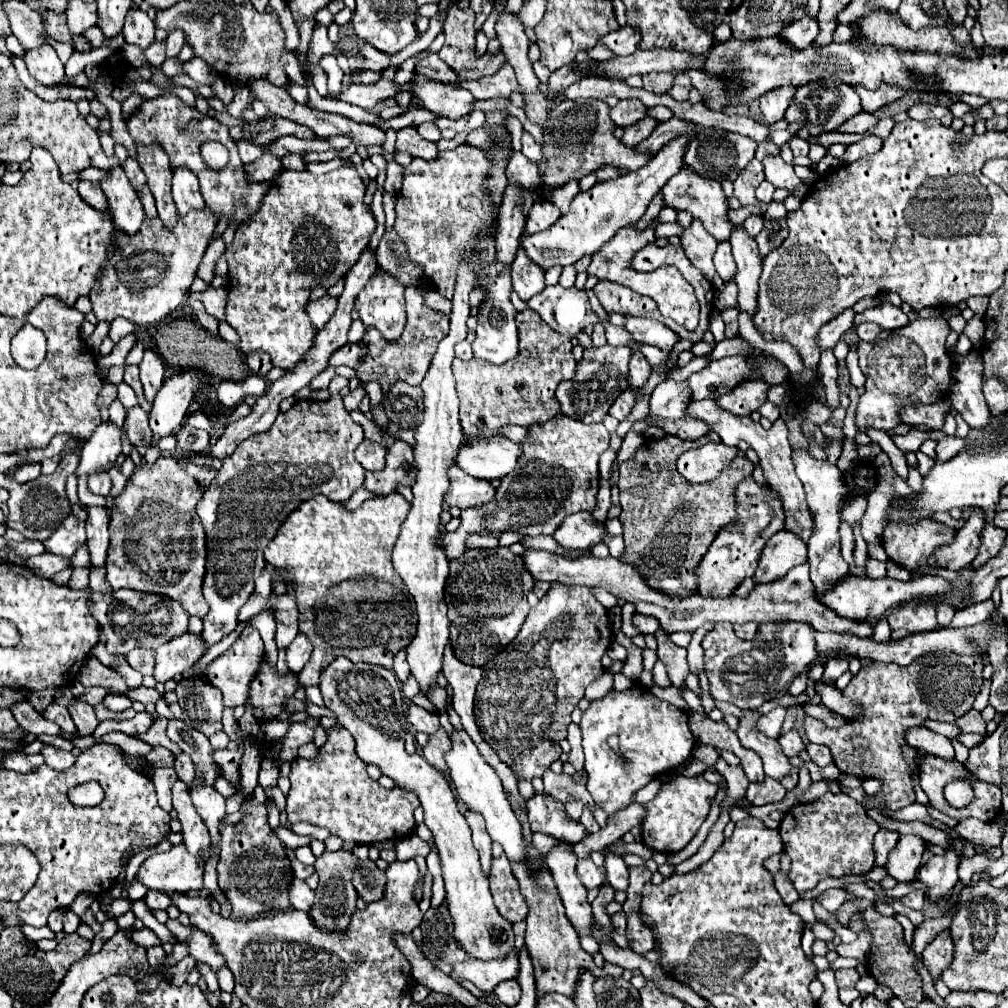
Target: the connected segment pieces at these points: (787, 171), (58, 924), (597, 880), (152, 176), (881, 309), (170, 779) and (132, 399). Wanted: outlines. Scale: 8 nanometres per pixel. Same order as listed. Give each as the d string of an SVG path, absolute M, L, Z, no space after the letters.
M767 156L763 160L763 166L765 166L765 180L771 182L775 188L785 188L793 196L801 196L801 198L807 196L809 186L805 186L803 180L797 178L797 174L793 172L791 164L785 164L779 156L777 158Z
M59 908L59 910L55 910L55 912L49 916L47 926L49 926L53 932L63 930L63 916L65 916L65 912L69 912L69 908Z
M581 860L581 862L577 864L575 872L577 872L579 880L585 884L587 890L593 890L593 888L597 888L597 886L603 882L601 870L599 870L591 860Z
M137 144L137 154L139 154L139 166L147 176L147 186L155 196L159 218L167 228L175 228L179 216L175 212L175 202L171 196L173 170L169 166L167 154L163 152L163 148L159 148L159 144L149 144L149 146Z
M883 302L875 308L865 310L863 314L856 314L855 324L861 324L861 322L875 322L883 330L895 330L895 328L901 328L903 324L907 324L909 318L899 306L893 306L891 302Z
M155 768L153 770L153 782L159 796L159 806L167 812L171 810L171 786L177 780L173 768Z
M125 382L119 384L119 396L117 396L117 398L121 400L121 404L123 404L125 408L137 406L137 394L135 394L135 390L129 388Z

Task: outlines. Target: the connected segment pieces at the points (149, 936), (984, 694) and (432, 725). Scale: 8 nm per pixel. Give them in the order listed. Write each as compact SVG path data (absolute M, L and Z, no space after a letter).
M143 928L143 930L129 930L127 936L137 942L139 946L143 948L149 948L149 946L155 946L155 944L161 944L161 940L155 936L155 932L151 932L149 928Z
M985 680L985 682L983 682L983 686L981 686L981 692L979 692L979 694L977 694L977 698L975 698L973 708L975 708L975 710L979 710L979 712L989 704L989 686L991 686L991 684L989 684L989 680Z
M415 704L409 706L409 722L413 724L413 728L417 732L425 732L425 734L435 734L435 730L439 730L439 718L437 714L431 714Z

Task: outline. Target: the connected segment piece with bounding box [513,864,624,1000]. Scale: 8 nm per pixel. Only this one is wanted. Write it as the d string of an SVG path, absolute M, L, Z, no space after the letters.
M513 864L513 874L521 886L521 894L527 900L529 912L527 912L527 930L525 930L525 948L529 952L529 958L535 968L535 994L537 1000L545 994L563 994L571 996L575 988L575 976L579 976L581 966L590 969L596 978L611 976L617 978L622 976L623 969L617 965L606 962L604 968L597 968L593 962L593 956L587 954L581 944L579 936L575 936L575 930L571 928L571 922L565 916L563 904L559 900L559 894L555 892L555 884L551 880L551 874L547 880L543 880L543 888L533 888L531 880L527 880L527 872L519 868L519 864Z

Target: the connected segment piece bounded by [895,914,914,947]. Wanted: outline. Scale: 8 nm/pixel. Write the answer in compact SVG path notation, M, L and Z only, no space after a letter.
M897 914L895 919L903 926L905 941L909 946L913 946L913 932L914 926L912 922L904 915Z

